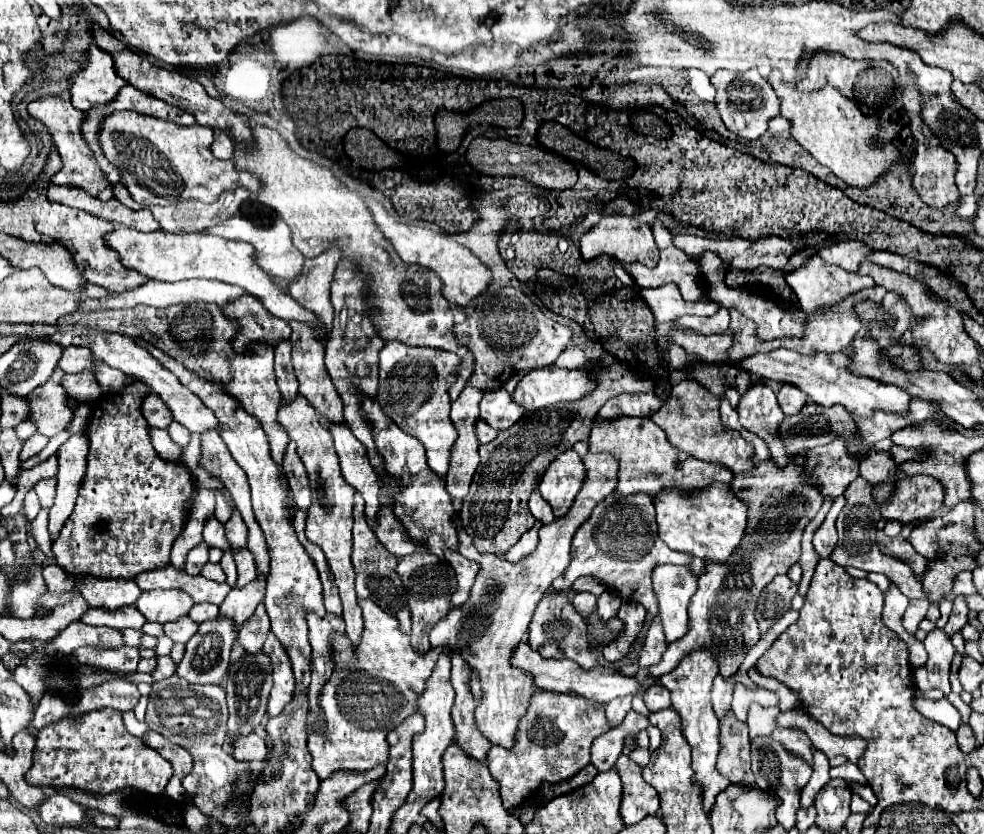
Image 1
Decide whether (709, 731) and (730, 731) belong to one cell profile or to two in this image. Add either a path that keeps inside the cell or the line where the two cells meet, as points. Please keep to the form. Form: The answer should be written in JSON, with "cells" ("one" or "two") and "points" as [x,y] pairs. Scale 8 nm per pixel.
{"cells":"two","points":[[720,719],[720,750],[717,756],[716,767],[717,770],[723,776],[726,776],[732,783]]}

